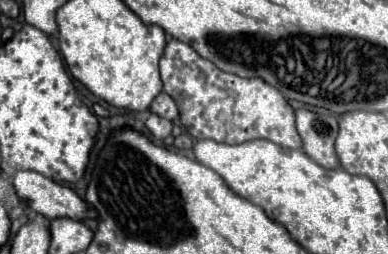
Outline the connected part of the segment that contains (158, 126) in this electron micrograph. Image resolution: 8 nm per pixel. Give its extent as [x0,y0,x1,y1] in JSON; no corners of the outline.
[145,115,171,139]

